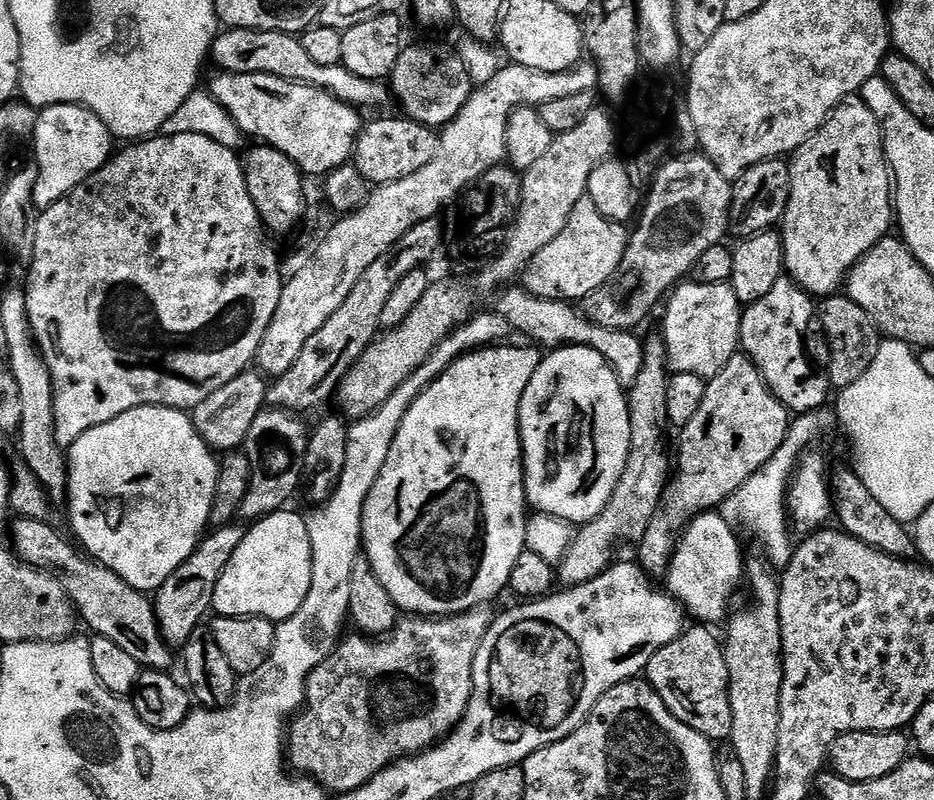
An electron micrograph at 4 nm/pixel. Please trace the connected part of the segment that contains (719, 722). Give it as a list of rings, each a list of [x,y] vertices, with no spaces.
[[[692,626],[680,633],[674,642],[662,646],[654,658],[650,658],[646,669],[646,679],[652,689],[666,702],[666,710],[678,718],[690,730],[698,730],[708,740],[724,742],[732,734],[732,711],[730,710],[730,690],[728,689],[728,667],[724,657],[724,645],[721,637],[715,636],[713,629],[708,626]]]

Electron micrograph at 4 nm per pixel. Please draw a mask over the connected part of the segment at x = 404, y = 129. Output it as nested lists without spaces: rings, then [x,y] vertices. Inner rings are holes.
[[[409,118],[401,119],[376,120],[373,124],[363,125],[356,140],[354,167],[369,185],[397,184],[402,178],[422,170],[422,166],[426,166],[438,150],[440,138],[433,129]]]

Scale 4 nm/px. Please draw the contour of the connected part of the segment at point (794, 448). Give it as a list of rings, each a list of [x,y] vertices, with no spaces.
[[[827,407],[797,415],[789,423],[786,438],[782,442],[782,446],[778,446],[774,458],[770,458],[770,462],[766,462],[766,466],[762,466],[722,505],[722,515],[729,524],[733,526],[748,524],[749,530],[756,535],[757,542],[764,547],[765,554],[763,553],[763,555],[773,569],[783,570],[792,561],[794,551],[794,536],[790,531],[786,507],[786,493],[789,484],[792,483],[792,473],[795,472],[796,465],[799,464],[806,449],[815,445],[812,443],[823,432],[830,431],[832,427],[835,429],[837,424],[835,411],[829,410]]]

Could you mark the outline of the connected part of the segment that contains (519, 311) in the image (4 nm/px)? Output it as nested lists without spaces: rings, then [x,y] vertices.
[[[516,286],[505,287],[495,297],[497,300],[494,304],[494,311],[502,318],[506,318],[506,322],[510,322],[513,333],[521,332],[522,335],[529,336],[534,343],[541,344],[541,346],[536,346],[544,350],[555,350],[565,346],[592,348],[609,364],[621,382],[630,382],[638,378],[644,361],[644,345],[641,337],[636,337],[635,331],[606,330],[585,319],[577,309],[575,312],[572,309],[575,307],[569,301],[546,300],[541,296],[532,295],[523,286],[512,287]]]

